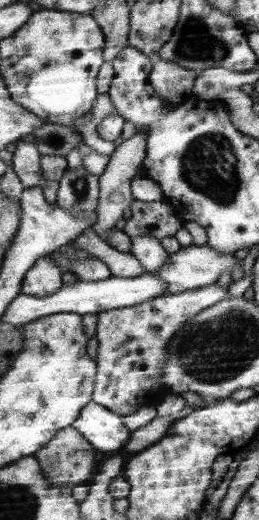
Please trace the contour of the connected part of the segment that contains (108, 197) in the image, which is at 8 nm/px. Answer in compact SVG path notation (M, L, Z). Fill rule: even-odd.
M140 131L136 132L130 139L124 140L119 146L116 146L116 149L109 156L105 171L98 177L100 196L97 199L97 208L95 209L96 219L90 228L100 239L107 236L107 232L114 227L114 222L122 217L124 210L130 207L133 202L130 194L130 180L140 174L140 166L146 150L145 142L146 137Z

